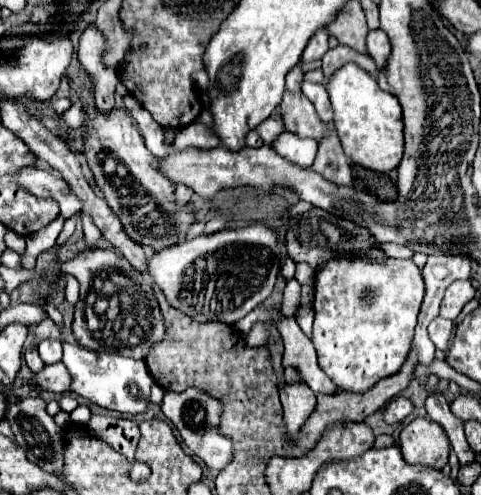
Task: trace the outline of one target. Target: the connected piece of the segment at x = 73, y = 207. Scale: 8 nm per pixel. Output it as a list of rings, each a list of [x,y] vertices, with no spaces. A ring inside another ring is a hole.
[[[24,168],[16,176],[18,184],[40,198],[54,198],[60,206],[60,216],[66,220],[82,210],[82,200],[74,196],[68,182],[58,172],[46,172],[38,168]]]

